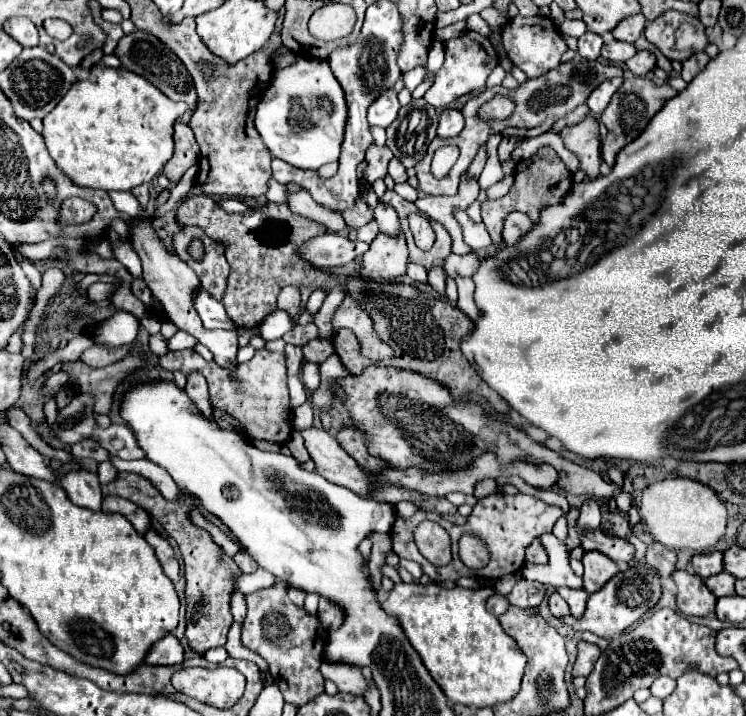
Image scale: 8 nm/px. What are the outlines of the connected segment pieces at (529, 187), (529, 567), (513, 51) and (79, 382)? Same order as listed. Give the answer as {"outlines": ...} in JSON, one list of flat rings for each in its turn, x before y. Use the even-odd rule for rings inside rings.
{"outlines":[[[543,146,535,152,535,156,531,156,529,160,521,162,521,166,515,172,515,182,509,190,507,196,497,198,497,200,485,200,481,204,481,216,483,222,487,226,487,232,491,234,493,242,501,242,501,224,503,218,507,216,507,212,525,212,529,214,531,220,539,218,539,210,547,204,557,204,563,200,563,196,571,190,573,182,571,182,571,172,565,168,563,160,557,156,557,152,549,146]],[[553,533,541,535,541,542,549,556,549,562,545,566,539,564,525,564,521,572,527,580,535,580,547,586,569,586,569,588,581,588,581,578,573,574,570,566,570,554,567,546,559,541]],[[539,14,531,16,531,18,523,18,523,16,511,18,503,26,501,36,503,36,503,46,509,54,509,58,513,60,513,64,517,68,521,68,529,78,537,78,545,72,549,72,549,68,557,68,557,64,561,64,563,52,567,50,563,38,555,30,553,20,547,16,539,16]],[[129,356,129,358,123,358,117,364,105,366,101,370,93,370,93,368,85,366,81,360,65,362,61,366,61,370,69,376,69,380,75,380,75,384,73,384,75,394,85,392,85,394,91,394,95,398,93,412,109,414,111,402,113,402,113,392,115,392,117,384,125,378,127,372,131,372,139,366,143,366,141,358]]]}

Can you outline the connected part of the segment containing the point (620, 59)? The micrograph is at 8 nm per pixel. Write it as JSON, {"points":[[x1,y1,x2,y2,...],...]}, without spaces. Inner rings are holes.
{"points":[[611,40,609,44,603,44,603,50,601,50,601,56,609,62,615,62,615,64,623,64,635,54,637,54,637,50,633,44,619,42,619,40]]}

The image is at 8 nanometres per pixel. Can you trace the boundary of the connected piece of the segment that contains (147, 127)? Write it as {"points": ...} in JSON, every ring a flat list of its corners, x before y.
{"points":[[95,64,89,74,89,78,77,80,61,102,43,118,43,138,51,158,79,186,131,190,139,184,151,182,173,156,173,124,187,112,187,104,169,100,159,88,149,84,149,80,125,68]]}

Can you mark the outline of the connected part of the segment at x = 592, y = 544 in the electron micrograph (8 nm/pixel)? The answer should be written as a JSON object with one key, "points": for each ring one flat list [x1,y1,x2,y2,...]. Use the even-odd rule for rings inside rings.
{"points":[[601,530,583,532,581,546,585,550,599,550,615,562,633,562,633,558,635,558,635,546,627,538,609,536]]}

